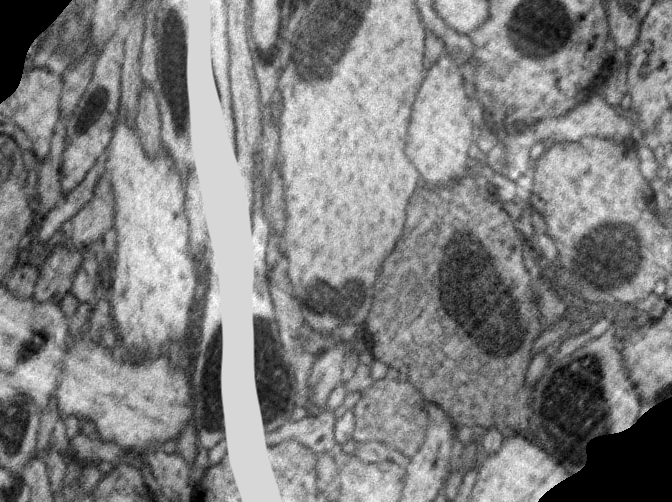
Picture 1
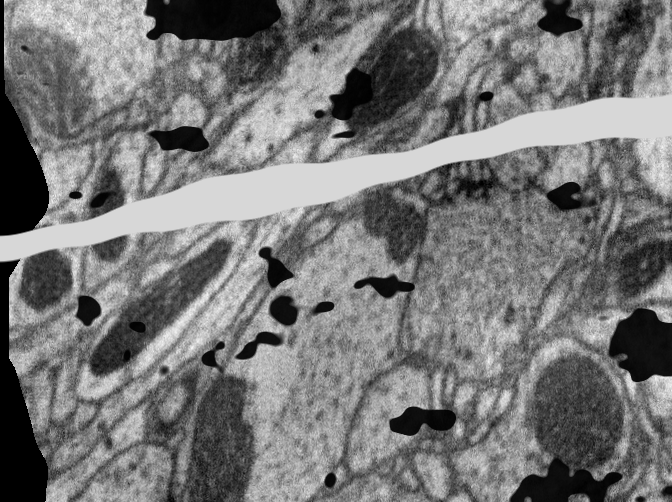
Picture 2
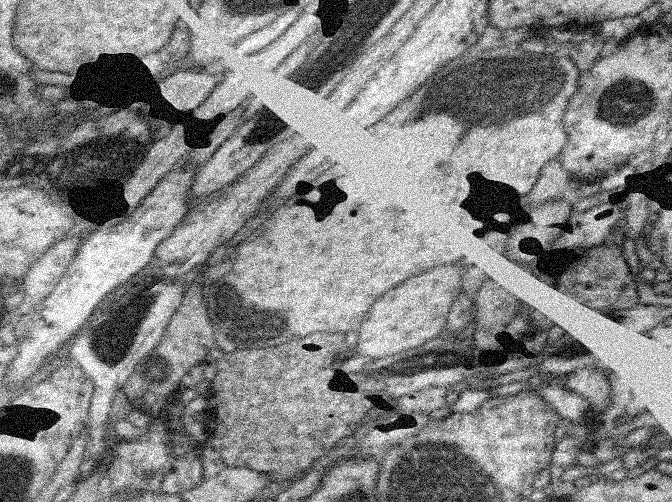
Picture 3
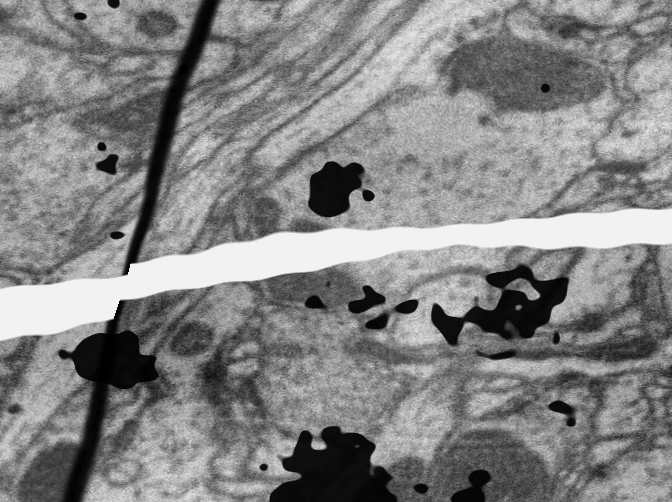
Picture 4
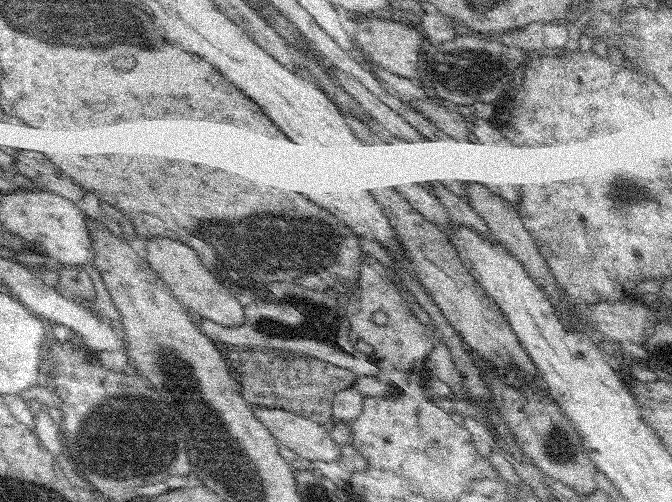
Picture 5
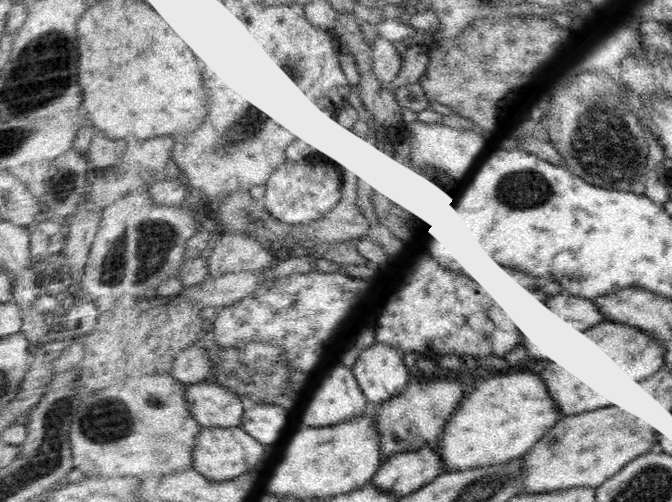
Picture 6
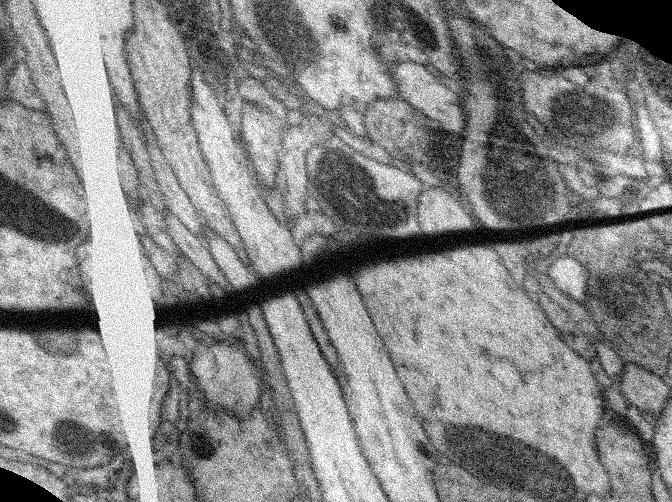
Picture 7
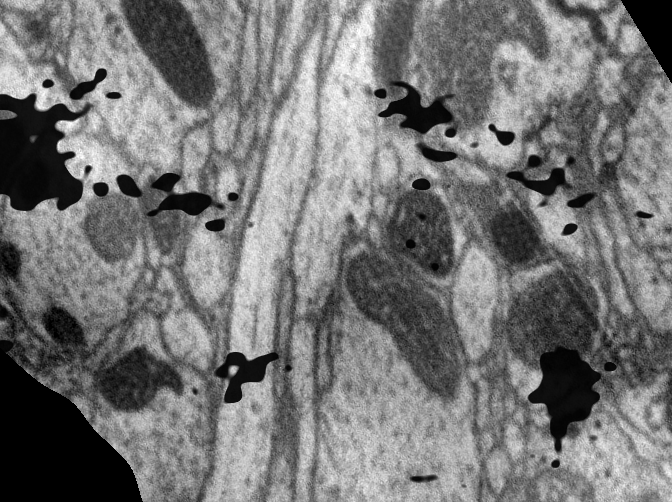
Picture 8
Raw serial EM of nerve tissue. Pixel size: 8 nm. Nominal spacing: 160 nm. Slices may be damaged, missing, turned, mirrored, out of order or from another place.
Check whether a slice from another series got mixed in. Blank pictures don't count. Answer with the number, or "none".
6

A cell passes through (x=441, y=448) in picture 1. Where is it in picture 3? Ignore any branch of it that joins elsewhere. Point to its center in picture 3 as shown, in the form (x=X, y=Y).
(x=221, y=486)

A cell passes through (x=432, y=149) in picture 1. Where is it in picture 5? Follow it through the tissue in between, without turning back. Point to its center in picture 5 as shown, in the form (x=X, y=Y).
(x=177, y=265)

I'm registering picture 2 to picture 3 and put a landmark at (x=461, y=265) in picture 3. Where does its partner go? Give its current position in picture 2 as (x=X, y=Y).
(x=366, y=452)

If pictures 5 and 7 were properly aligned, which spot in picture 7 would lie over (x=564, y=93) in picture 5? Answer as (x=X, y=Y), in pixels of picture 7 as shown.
(x=12, y=279)

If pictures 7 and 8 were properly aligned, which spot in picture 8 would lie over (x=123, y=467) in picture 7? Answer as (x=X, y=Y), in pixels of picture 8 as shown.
(x=67, y=365)

